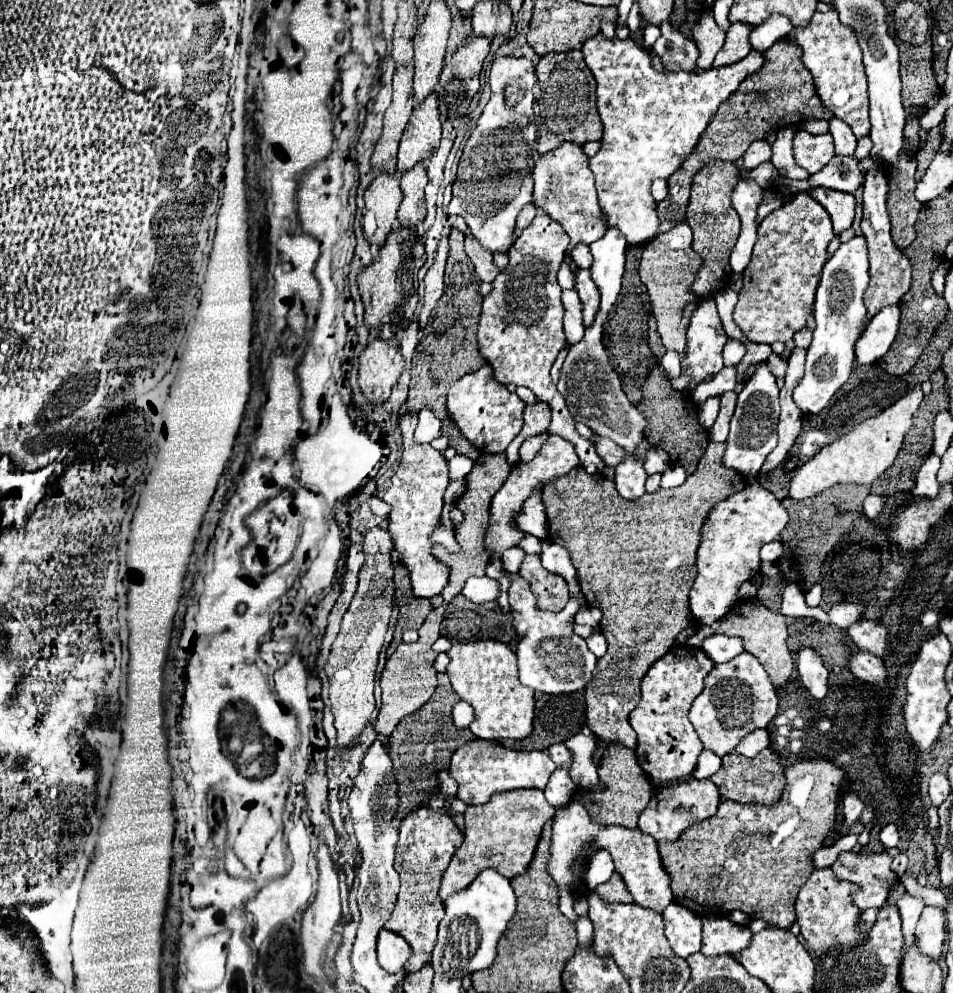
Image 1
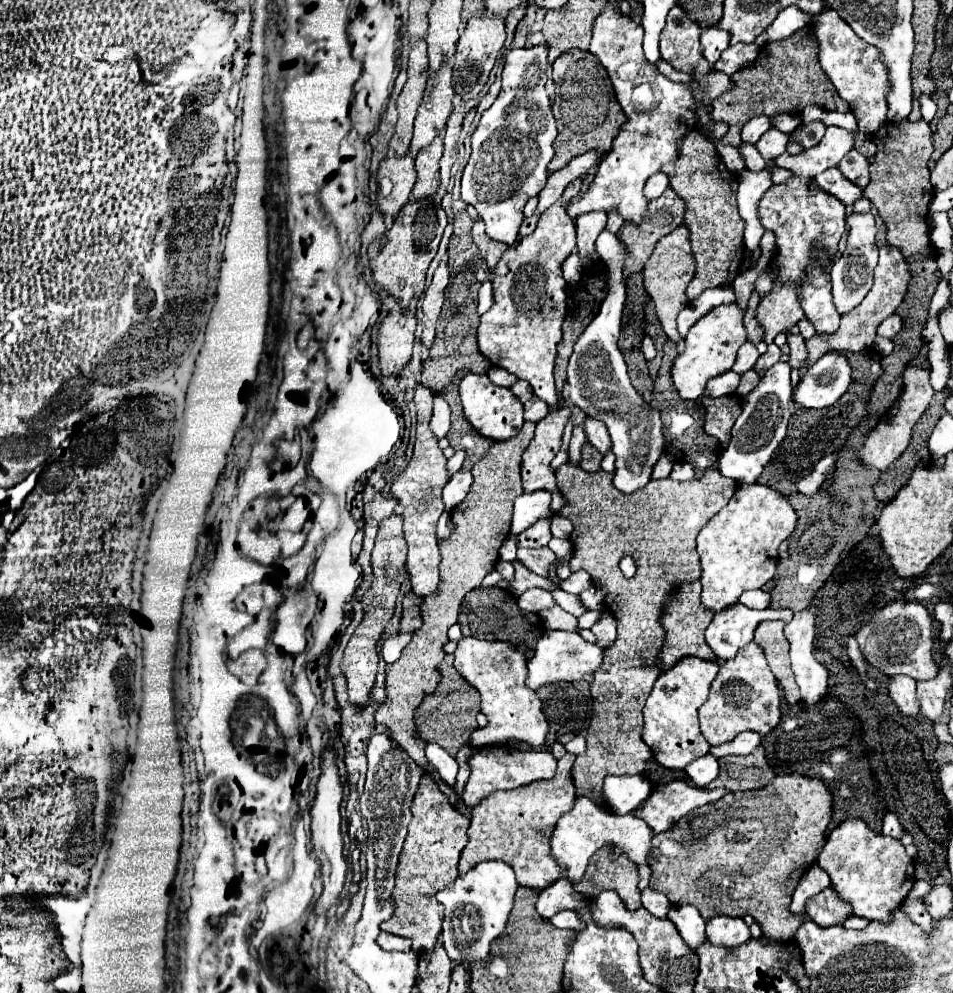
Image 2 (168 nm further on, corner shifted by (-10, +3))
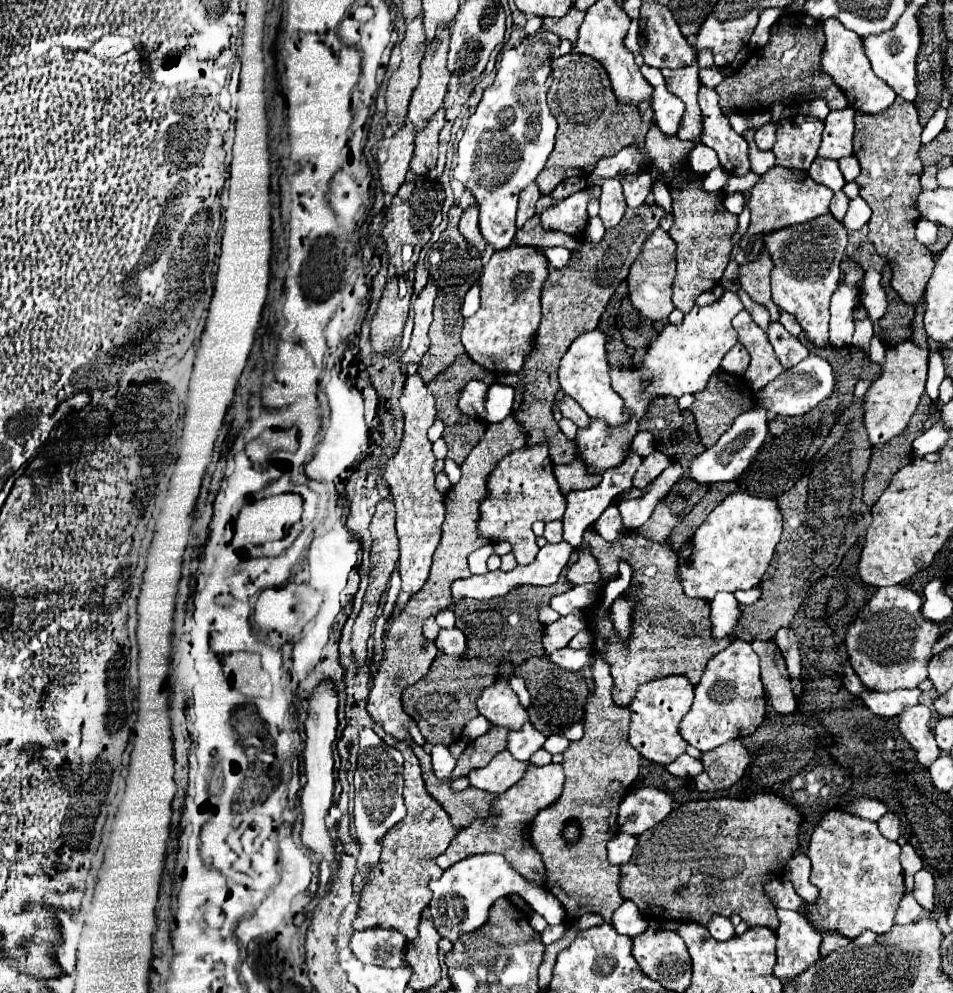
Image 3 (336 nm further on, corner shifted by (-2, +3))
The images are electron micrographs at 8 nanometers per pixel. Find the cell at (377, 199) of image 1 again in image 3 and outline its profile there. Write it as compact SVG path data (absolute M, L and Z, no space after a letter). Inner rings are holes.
M404 125L390 139L384 139L378 147L384 147L388 151L388 159L378 165L380 183L382 183L384 193L388 197L394 197L398 187L406 181L408 163L414 151L414 131Z

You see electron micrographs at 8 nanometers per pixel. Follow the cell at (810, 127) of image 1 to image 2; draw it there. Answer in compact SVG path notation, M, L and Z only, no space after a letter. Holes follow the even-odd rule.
M812 121L810 125L808 125L808 123L806 123L806 125L800 125L800 127L794 131L794 137L800 139L800 143L804 145L804 149L808 149L808 147L816 145L816 143L822 139L824 131L826 131L826 125L824 125L822 121Z

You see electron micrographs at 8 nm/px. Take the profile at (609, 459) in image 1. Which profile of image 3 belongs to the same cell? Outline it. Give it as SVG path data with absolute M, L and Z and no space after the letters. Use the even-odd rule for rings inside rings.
M564 395L564 397L558 401L558 407L560 407L562 415L564 415L564 417L568 417L568 419L572 419L580 429L588 425L590 417L586 415L586 411L584 411L584 409L582 409L582 407L572 399L572 397Z

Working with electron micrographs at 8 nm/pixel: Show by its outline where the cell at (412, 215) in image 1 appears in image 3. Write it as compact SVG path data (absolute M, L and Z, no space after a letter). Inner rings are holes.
M438 109L428 125L420 131L416 131L416 149L414 157L410 161L410 171L412 175L426 175L428 167L436 165L436 155L438 155L438 133L444 125L444 115L446 109Z

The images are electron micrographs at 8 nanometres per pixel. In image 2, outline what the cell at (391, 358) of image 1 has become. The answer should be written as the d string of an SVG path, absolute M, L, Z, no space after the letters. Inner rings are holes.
M394 307L380 325L378 333L378 359L384 377L392 371L402 371L412 357L416 317L412 309Z

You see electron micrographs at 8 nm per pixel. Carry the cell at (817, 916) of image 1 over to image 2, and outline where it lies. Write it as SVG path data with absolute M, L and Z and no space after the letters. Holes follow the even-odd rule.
M828 885L810 901L806 901L806 913L820 927L844 925L844 921L852 915L852 905L844 901L832 885Z

